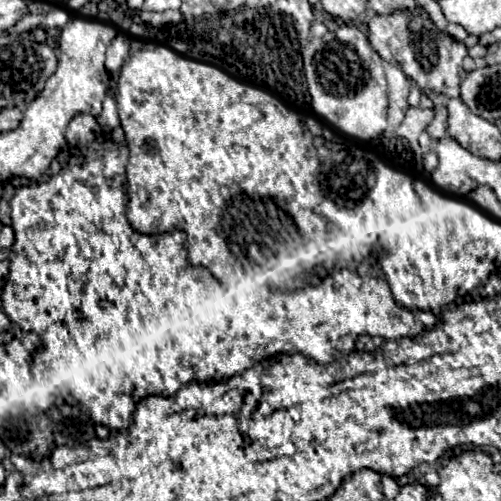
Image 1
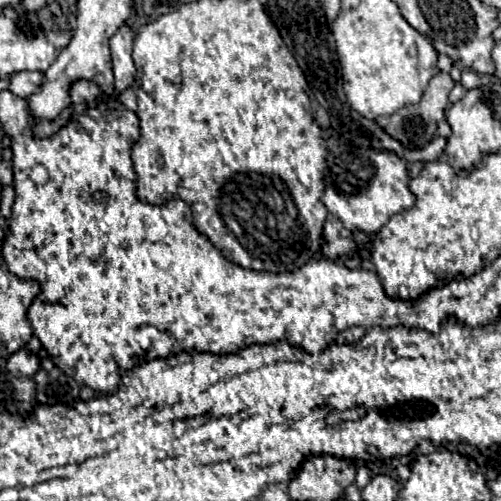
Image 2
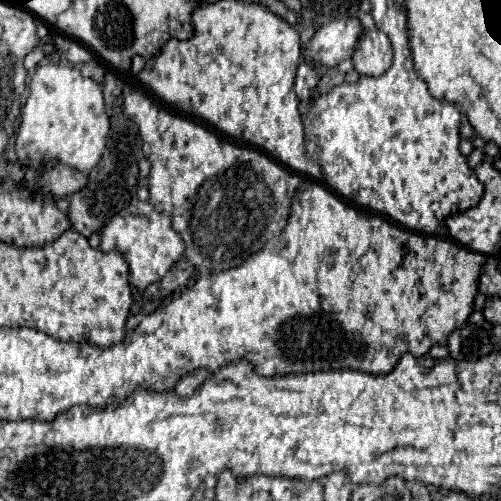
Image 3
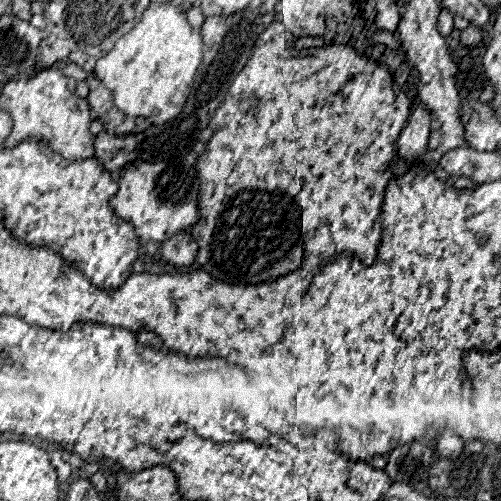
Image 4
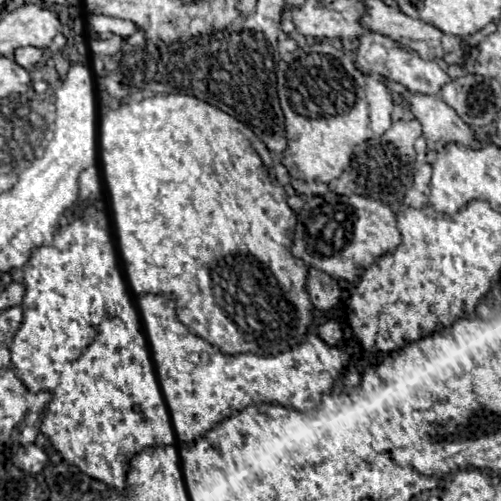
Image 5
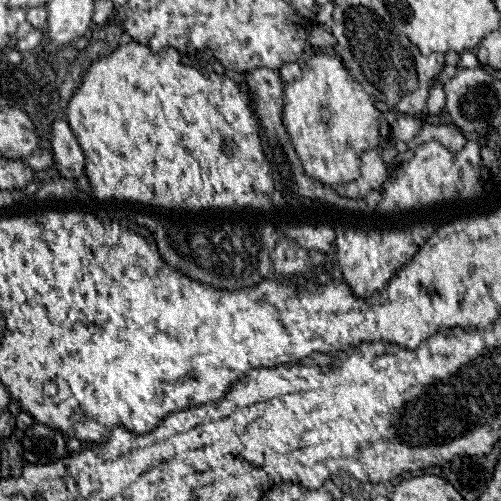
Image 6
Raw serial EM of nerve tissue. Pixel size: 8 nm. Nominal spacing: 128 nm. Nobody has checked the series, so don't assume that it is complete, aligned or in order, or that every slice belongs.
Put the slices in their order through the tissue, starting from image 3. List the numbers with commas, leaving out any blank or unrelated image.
3, 6, 4, 2, 1, 5

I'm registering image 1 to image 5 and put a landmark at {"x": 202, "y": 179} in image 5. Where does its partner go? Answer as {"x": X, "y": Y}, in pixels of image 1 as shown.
{"x": 229, "y": 129}

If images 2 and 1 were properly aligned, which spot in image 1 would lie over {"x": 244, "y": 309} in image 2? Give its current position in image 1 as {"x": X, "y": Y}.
{"x": 263, "y": 321}

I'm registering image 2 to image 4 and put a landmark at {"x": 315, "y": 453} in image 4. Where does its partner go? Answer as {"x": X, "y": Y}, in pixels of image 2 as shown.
{"x": 159, "y": 391}

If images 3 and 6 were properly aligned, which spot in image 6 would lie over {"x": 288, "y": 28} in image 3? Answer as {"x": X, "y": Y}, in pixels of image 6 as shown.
{"x": 69, "y": 96}

